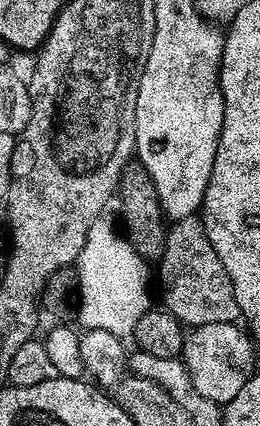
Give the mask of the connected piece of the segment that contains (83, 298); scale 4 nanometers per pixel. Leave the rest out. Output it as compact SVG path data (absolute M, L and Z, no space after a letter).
M108 218L98 219L90 226L90 234L86 234L86 246L82 246L78 261L78 320L84 328L108 330L128 338L135 333L138 318L153 307L152 292L148 289L149 265L113 224Z

